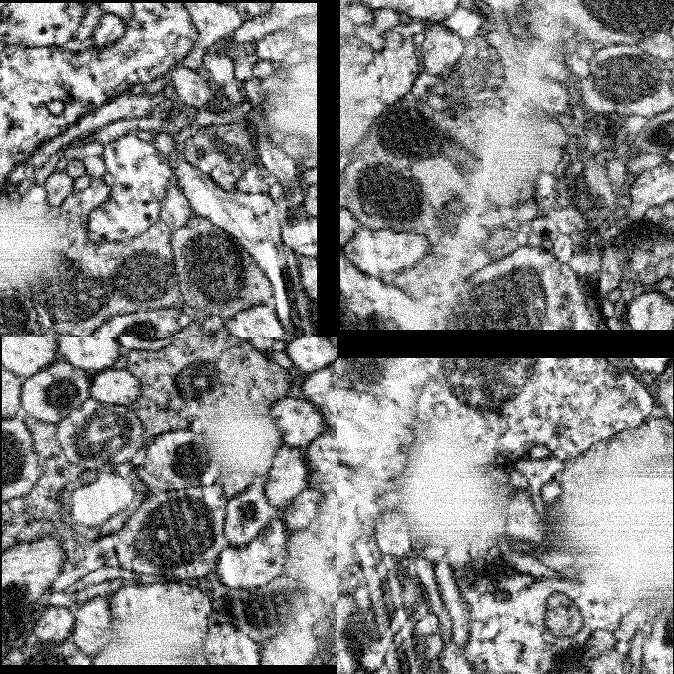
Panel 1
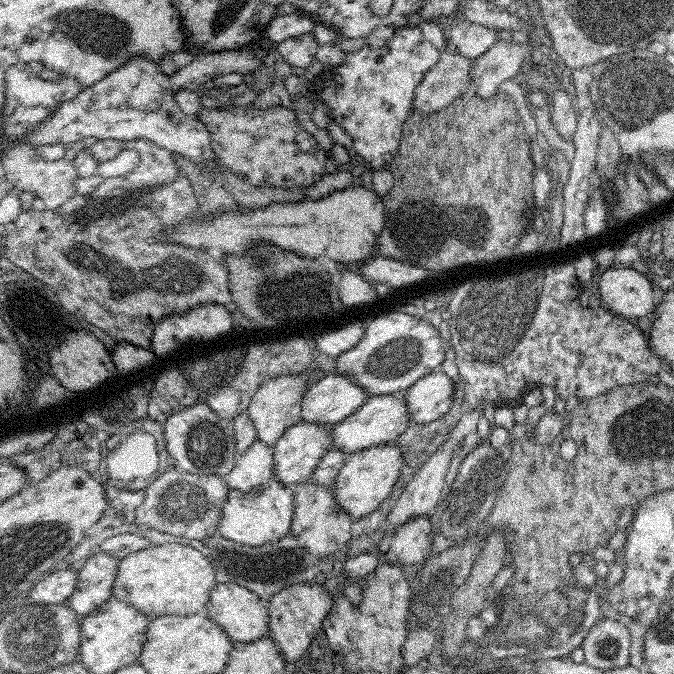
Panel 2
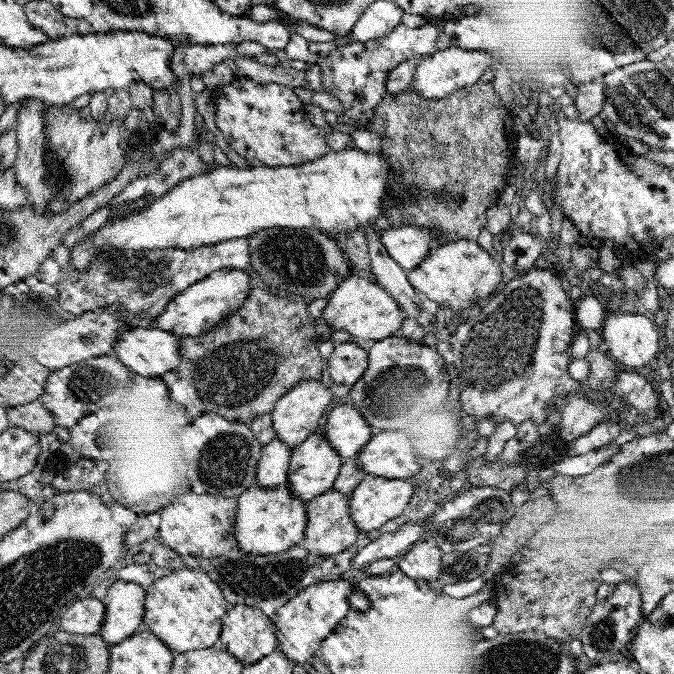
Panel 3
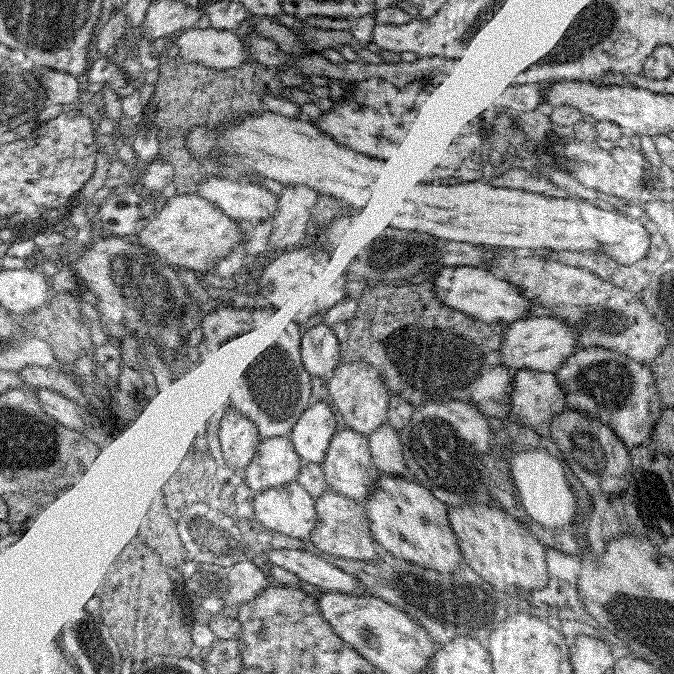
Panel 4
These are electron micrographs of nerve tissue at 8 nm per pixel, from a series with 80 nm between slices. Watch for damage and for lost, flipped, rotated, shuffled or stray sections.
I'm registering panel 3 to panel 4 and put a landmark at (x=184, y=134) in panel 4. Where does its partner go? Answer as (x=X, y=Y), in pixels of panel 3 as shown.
(x=470, y=166)

